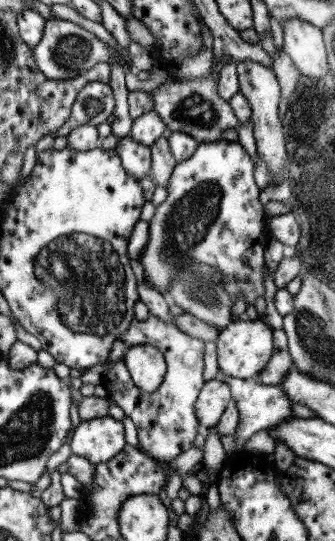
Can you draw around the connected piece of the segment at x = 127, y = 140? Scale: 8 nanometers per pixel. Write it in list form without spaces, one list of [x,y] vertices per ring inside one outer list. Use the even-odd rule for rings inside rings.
[[[129,135],[116,142],[114,151],[125,172],[137,181],[150,172],[149,147],[135,142]]]

